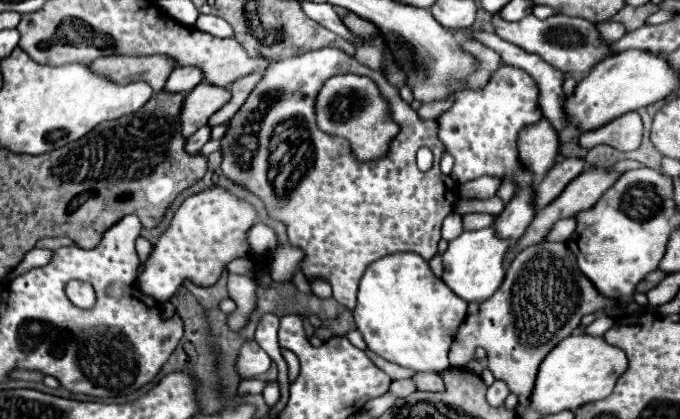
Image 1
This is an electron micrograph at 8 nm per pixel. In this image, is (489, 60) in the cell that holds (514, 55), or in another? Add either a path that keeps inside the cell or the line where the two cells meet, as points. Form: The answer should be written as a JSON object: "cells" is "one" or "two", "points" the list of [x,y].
{"cells":"two","points":[[469,37],[479,40],[479,42],[484,44],[486,47],[491,48],[492,50],[496,51],[496,53],[499,53],[501,57],[501,62]]}

